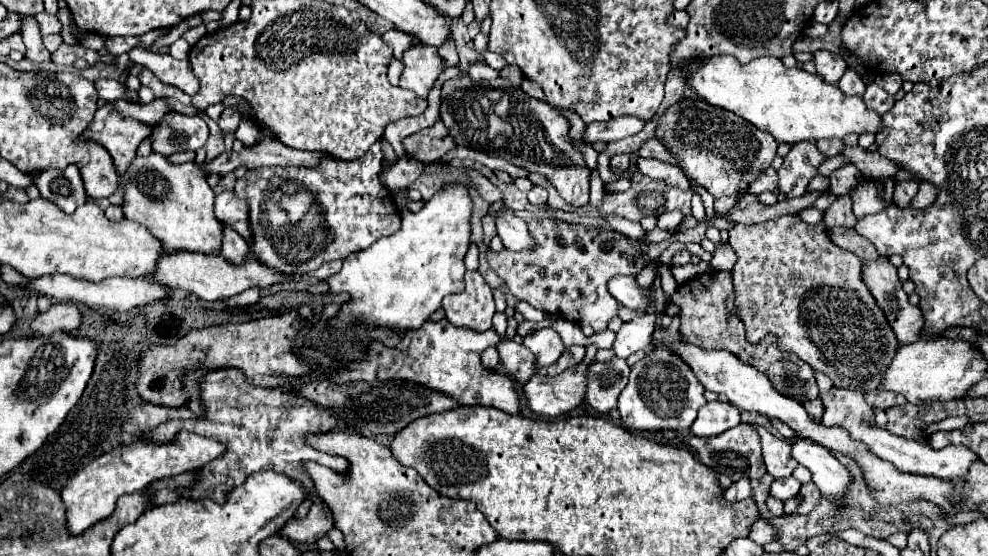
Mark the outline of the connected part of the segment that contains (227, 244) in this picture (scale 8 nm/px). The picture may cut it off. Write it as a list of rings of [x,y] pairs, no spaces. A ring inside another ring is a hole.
[[[223,225],[223,243],[221,243],[221,255],[225,259],[229,259],[229,263],[241,263],[241,259],[245,259],[243,255],[249,251],[249,245],[245,239],[241,239],[241,235],[237,235],[237,231],[233,231],[233,227]]]

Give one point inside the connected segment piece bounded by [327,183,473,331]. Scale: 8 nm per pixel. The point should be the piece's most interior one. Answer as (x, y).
(400, 281)

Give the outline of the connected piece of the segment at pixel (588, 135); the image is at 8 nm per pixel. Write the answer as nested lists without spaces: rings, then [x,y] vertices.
[[[617,117],[609,123],[591,123],[585,129],[585,139],[589,141],[617,141],[623,137],[631,137],[645,127],[645,121],[637,117]]]

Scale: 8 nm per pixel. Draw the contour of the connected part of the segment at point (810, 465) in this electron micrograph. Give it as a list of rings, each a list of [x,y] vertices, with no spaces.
[[[797,437],[791,447],[791,455],[811,471],[813,483],[829,499],[841,497],[845,493],[845,487],[849,487],[849,471],[829,451],[825,451],[825,447],[813,443],[811,439]]]

